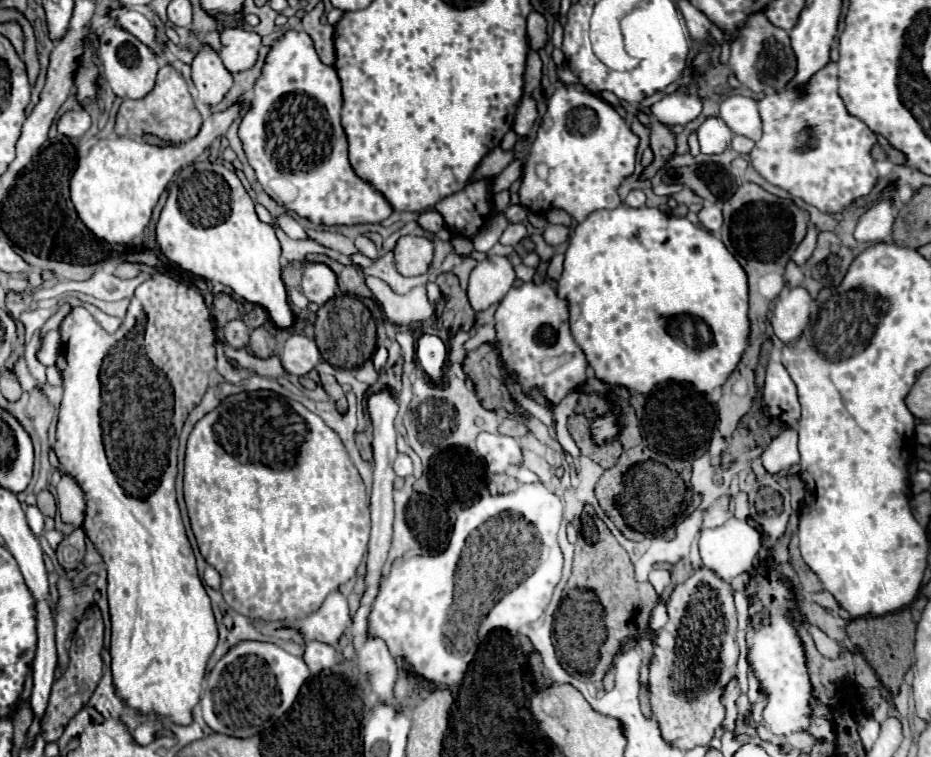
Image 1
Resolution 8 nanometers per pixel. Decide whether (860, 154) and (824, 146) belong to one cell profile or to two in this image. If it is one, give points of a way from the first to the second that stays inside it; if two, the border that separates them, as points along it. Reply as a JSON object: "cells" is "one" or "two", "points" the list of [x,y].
{"cells":"one","points":[[842,153]]}

